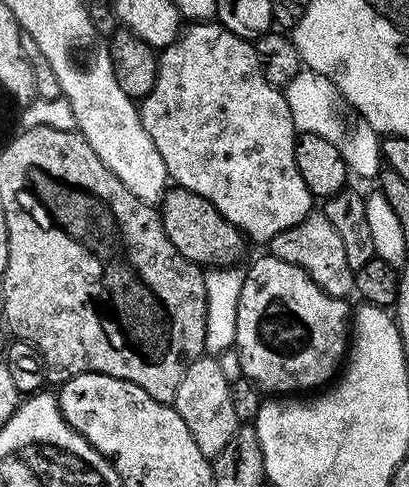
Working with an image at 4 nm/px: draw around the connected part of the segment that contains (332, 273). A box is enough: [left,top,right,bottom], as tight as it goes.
[270,211,356,298]

